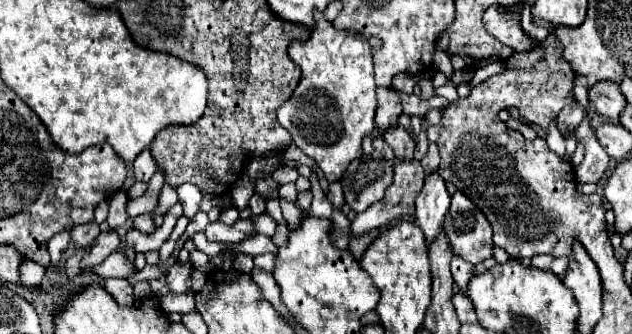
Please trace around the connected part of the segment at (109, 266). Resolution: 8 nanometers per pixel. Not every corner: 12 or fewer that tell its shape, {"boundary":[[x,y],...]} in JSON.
{"boundary":[[113,251],[91,269],[101,279],[131,279],[137,267],[123,251]]}

